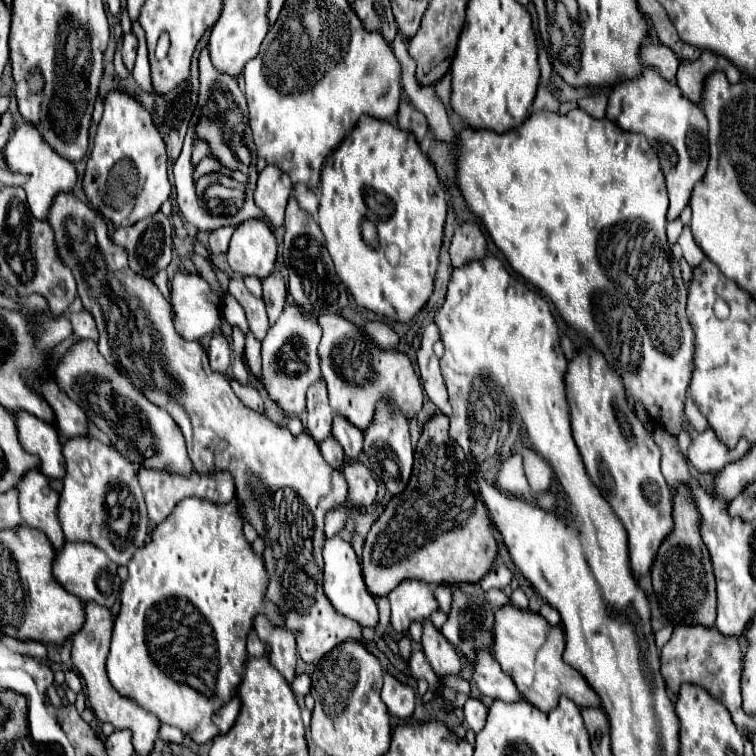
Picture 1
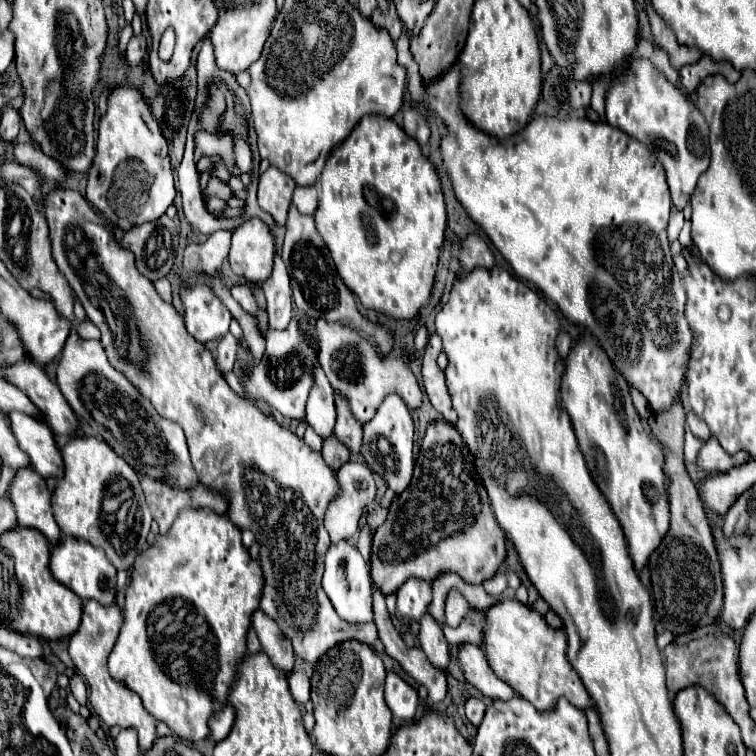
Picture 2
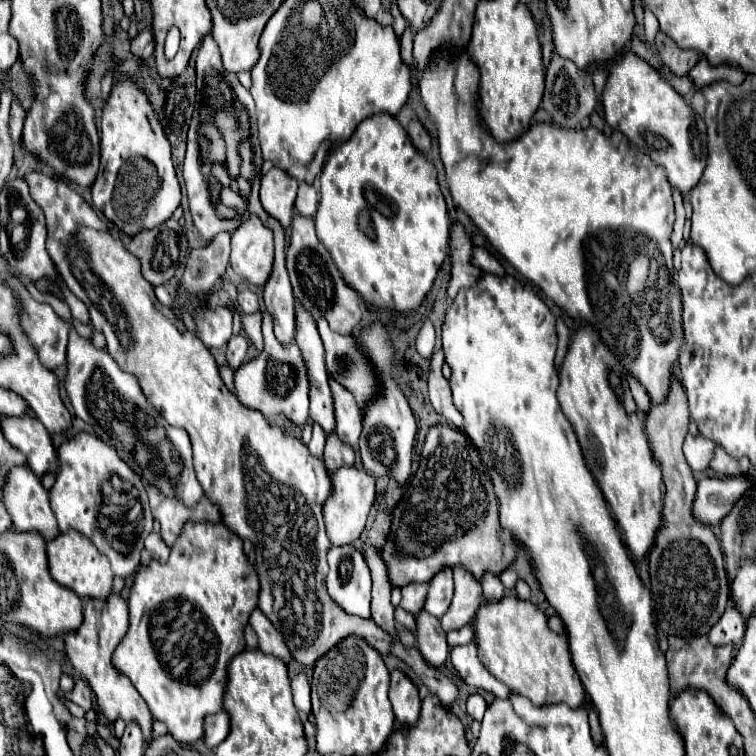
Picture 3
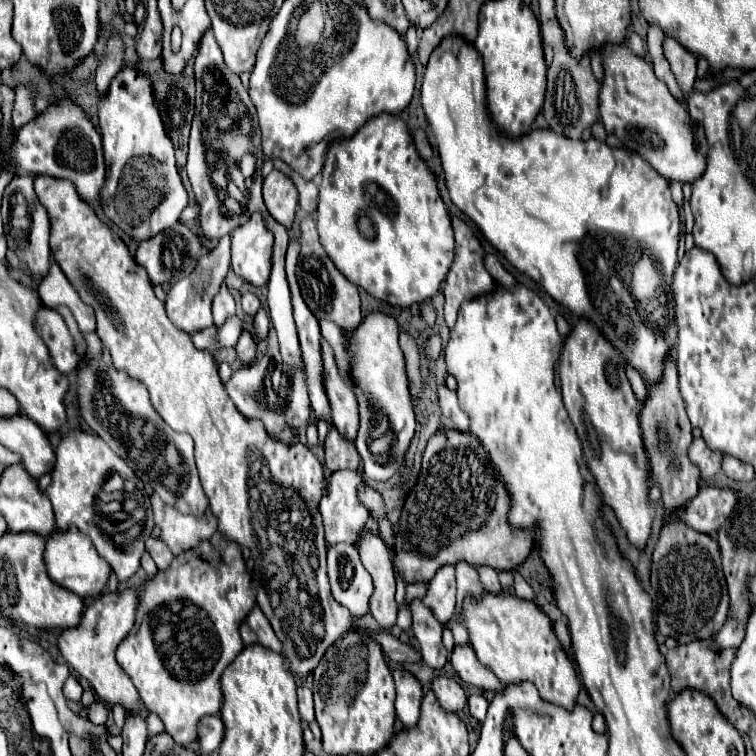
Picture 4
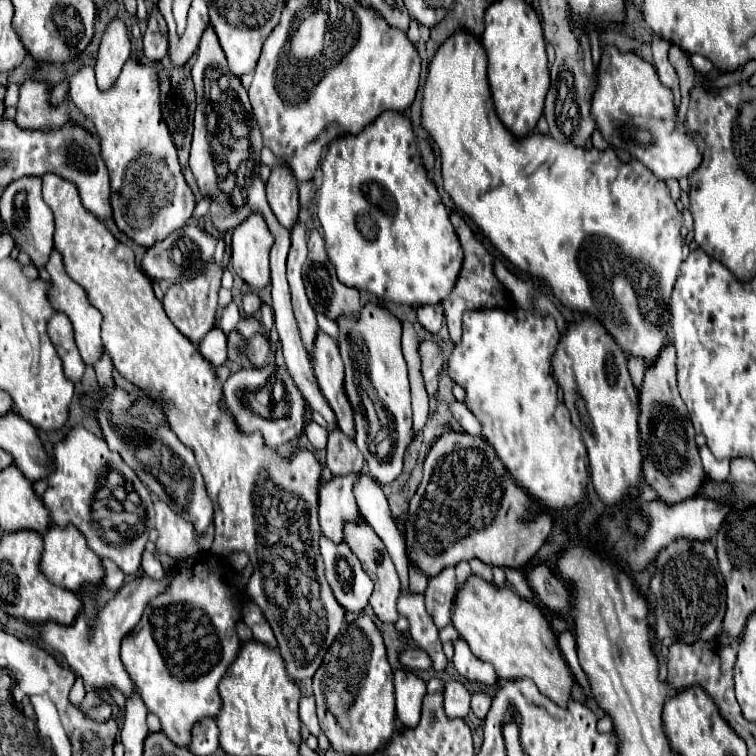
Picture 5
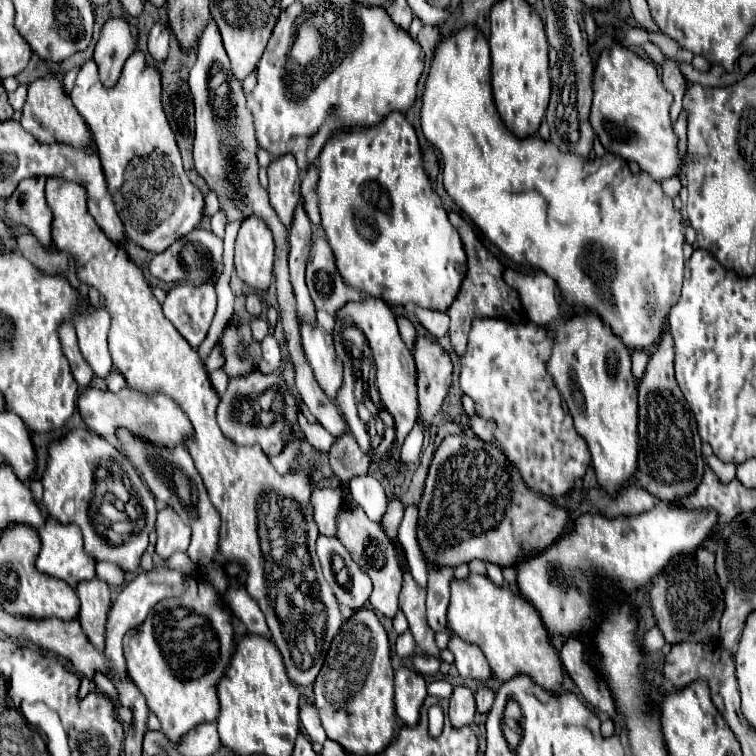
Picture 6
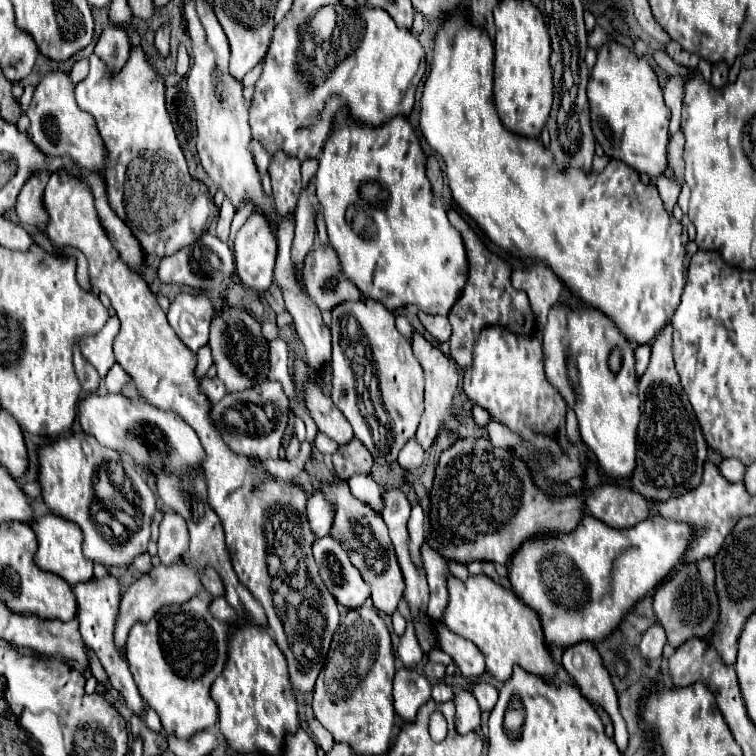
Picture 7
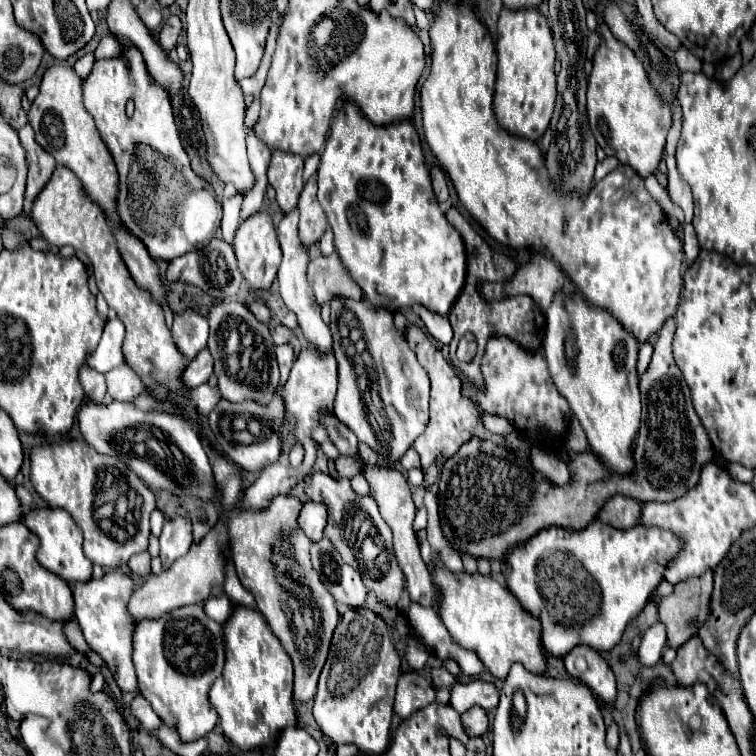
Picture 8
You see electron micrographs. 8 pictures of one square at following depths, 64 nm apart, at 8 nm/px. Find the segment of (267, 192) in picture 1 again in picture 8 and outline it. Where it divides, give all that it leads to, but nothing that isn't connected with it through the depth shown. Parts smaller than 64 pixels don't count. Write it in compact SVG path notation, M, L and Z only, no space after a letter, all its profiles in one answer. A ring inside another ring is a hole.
M280 150L272 152L268 182L274 186L276 202L284 214L294 210L298 204L298 196L304 188L302 168L304 168L304 160L300 156L280 152Z

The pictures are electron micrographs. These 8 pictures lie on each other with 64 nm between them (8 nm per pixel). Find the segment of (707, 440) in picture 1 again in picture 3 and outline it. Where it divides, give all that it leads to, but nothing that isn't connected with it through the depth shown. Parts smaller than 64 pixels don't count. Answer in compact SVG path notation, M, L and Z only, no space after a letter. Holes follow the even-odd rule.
M716 446L714 448L714 456L712 456L708 468L714 470L716 474L720 474L720 476L732 476L732 474L744 474L744 472L748 472L750 470L750 462L748 462L748 458L734 460L720 446Z

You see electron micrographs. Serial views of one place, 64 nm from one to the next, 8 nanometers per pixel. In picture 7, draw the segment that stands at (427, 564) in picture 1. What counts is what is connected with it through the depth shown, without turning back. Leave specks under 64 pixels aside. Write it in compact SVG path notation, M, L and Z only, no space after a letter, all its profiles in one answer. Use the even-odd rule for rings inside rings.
M458 438L448 446L436 464L434 482L430 488L430 526L432 534L426 544L436 550L442 558L454 560L458 564L468 564L474 560L508 564L512 554L520 548L524 540L534 536L558 536L572 532L582 520L584 498L564 496L550 498L532 482L528 466L510 454L510 450L492 446L486 438Z

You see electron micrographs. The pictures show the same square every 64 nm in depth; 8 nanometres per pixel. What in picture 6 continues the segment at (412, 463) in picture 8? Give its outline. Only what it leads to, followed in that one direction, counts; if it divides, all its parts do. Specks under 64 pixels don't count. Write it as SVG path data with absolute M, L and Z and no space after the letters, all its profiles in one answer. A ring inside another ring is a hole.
M418 410L418 418L416 418L416 426L410 430L404 446L402 446L402 462L416 462L420 458L420 452L422 452L422 440L424 440L424 434L422 434L422 416L420 416L420 410Z

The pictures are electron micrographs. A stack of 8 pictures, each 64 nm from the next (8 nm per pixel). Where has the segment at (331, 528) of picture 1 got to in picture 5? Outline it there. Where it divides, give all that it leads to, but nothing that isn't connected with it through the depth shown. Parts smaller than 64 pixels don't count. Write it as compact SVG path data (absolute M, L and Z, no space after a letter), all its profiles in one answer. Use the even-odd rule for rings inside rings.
M358 474L334 476L330 482L320 486L320 526L328 540L340 544L344 542L344 524L346 522L360 522L362 514L354 500L352 488L358 480Z

